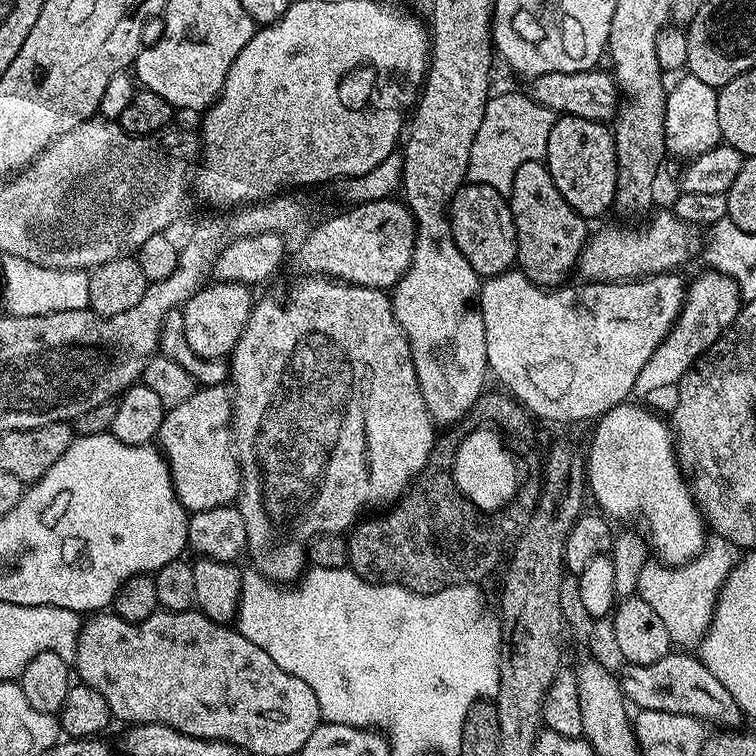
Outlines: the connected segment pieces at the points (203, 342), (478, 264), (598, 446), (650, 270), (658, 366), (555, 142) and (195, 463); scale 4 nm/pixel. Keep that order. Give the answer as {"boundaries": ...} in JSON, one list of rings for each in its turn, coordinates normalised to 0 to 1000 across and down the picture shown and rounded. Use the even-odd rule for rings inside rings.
{"boundaries":[[[[286,370],[271,374],[241,405],[243,430],[246,431],[246,452],[251,452],[251,463],[269,476],[290,476],[306,472],[310,458],[315,458],[315,447],[320,447],[320,437],[325,437],[325,426],[333,414],[336,401],[335,382],[327,376]]],[[[615,242],[614,247],[603,255],[598,265],[595,290],[601,320],[606,325],[606,331],[611,331],[616,347],[622,347],[622,352],[636,368],[657,365],[671,360],[684,348],[683,290],[677,286],[677,272],[671,258],[660,255],[659,251],[651,250],[646,245]]],[[[836,533],[808,540],[787,560],[783,590],[775,595],[780,656],[794,665],[792,676],[811,689],[849,688],[861,729],[874,742],[907,746],[931,726],[934,684],[902,623],[890,567],[865,546]]],[[[893,279],[858,284],[853,296],[843,302],[819,302],[810,296],[806,302],[794,302],[779,311],[778,319],[765,345],[767,370],[786,376],[812,376],[816,373],[840,373],[848,368],[869,365],[877,360],[894,360],[929,328],[929,307],[919,296],[898,291]]],[[[931,357],[917,376],[914,372],[909,377],[902,410],[884,438],[882,447],[873,454],[870,463],[865,463],[865,468],[860,468],[860,479],[849,484],[849,495],[844,495],[841,501],[840,517],[857,524],[861,519],[898,509],[899,501],[915,488],[915,480],[967,431],[971,421],[976,421],[980,406],[979,380],[968,372],[968,366],[958,360]]],[[[742,152],[728,172],[718,210],[738,257],[766,286],[784,288],[811,274],[815,262],[815,188],[803,163]]],[[[300,507],[290,508],[288,511],[272,511],[271,513],[261,512],[259,520],[251,526],[246,526],[246,532],[239,532],[235,537],[221,541],[217,548],[217,557],[212,565],[209,591],[217,599],[217,607],[222,611],[222,620],[228,628],[228,642],[233,649],[233,656],[241,664],[245,677],[253,680],[266,677],[267,675],[283,675],[288,669],[307,667],[316,657],[317,610],[312,606],[312,594],[310,591],[310,578],[307,574],[307,521]]]]}

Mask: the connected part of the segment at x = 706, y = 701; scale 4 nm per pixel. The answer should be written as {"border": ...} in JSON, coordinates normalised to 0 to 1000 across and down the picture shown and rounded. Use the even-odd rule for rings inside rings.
{"border":[[[890,860],[870,876],[827,877],[825,885],[819,885],[817,889],[820,910],[837,933],[841,930],[843,938],[876,939],[881,944],[907,944],[942,960],[952,958],[947,960],[958,966],[978,964],[981,943],[976,929],[971,926],[971,918],[966,918],[966,913],[960,913],[960,907],[955,907],[955,902],[950,902],[950,897],[944,897],[939,886],[934,886],[925,870],[913,866],[915,865],[905,860]]]}

